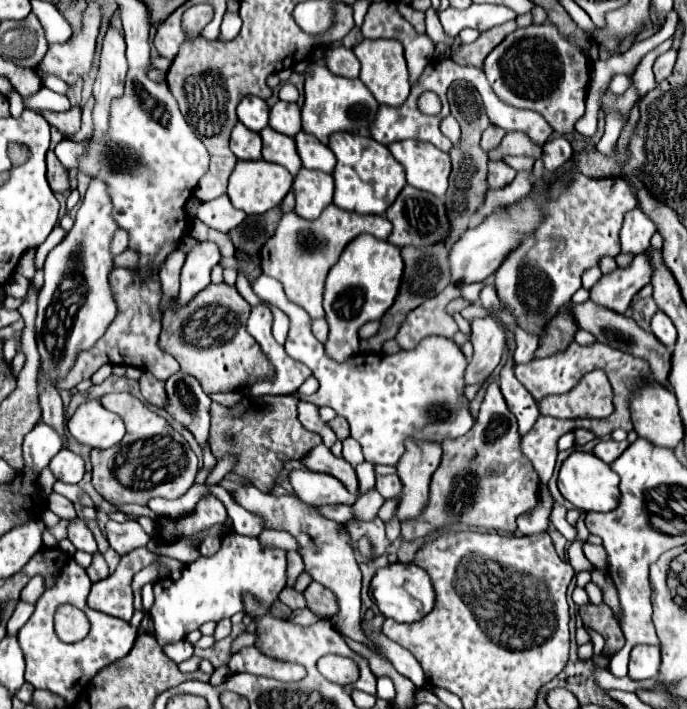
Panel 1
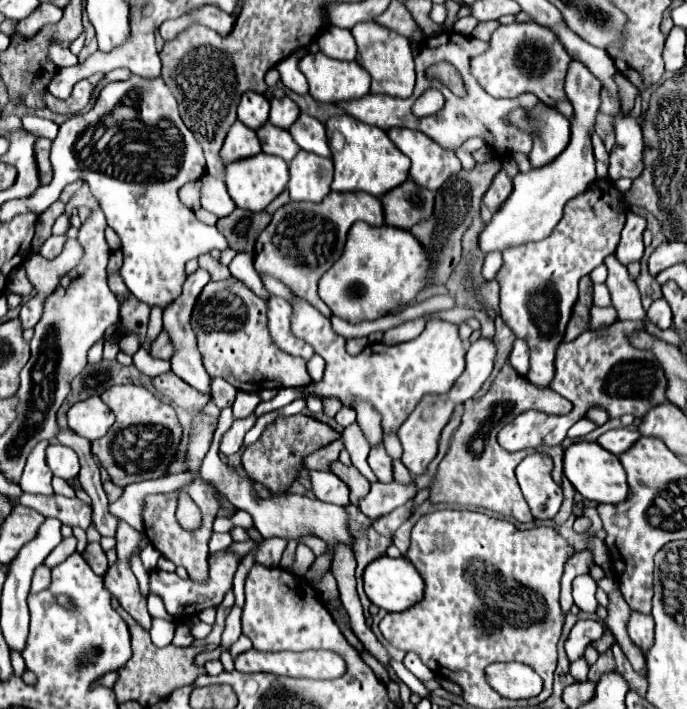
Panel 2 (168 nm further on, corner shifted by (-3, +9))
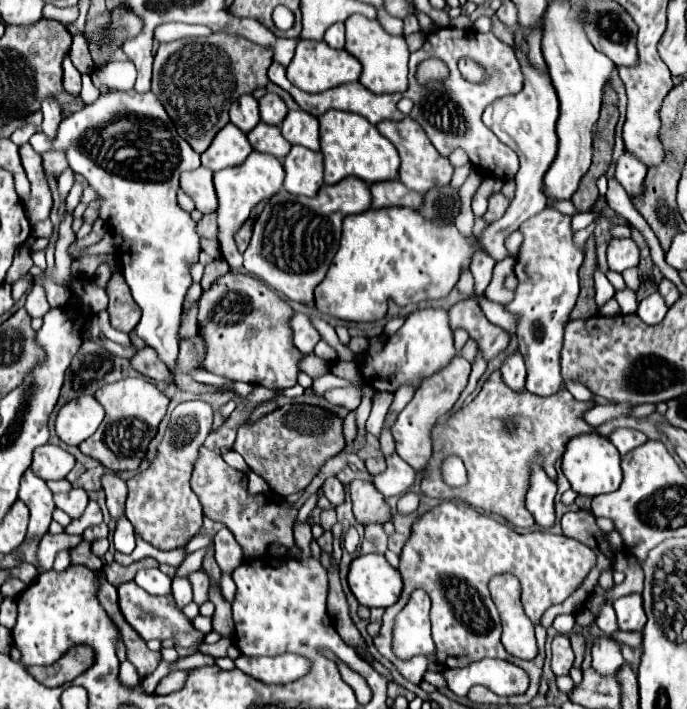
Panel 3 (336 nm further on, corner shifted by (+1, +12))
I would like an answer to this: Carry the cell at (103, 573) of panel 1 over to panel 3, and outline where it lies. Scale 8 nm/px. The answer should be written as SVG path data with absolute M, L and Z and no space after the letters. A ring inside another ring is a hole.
M82 540L76 548L72 548L72 564L82 564L82 566L88 566L90 570L102 568L102 560L90 550L88 540Z

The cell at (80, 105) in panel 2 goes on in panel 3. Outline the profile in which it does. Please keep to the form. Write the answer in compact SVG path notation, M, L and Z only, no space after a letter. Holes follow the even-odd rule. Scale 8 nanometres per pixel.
M66 56L64 58L64 90L68 94L72 94L72 96L78 96L80 88L82 88L82 84L80 84L80 72L72 66L70 58Z

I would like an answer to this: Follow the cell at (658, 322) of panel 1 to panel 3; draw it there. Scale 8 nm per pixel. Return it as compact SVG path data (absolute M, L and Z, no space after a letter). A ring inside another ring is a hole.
M654 292L654 294L646 296L646 298L640 302L636 314L638 314L638 316L642 318L642 322L646 322L646 324L660 324L660 322L664 320L666 312L668 312L668 306L664 304L664 298L662 298L658 292Z

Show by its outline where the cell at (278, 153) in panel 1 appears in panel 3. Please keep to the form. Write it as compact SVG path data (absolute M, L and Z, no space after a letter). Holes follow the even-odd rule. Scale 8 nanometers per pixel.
M260 122L254 130L248 132L248 140L254 150L264 152L264 154L272 154L278 160L282 160L292 148L292 144L288 144L288 140L284 140L284 136L280 136L278 126L270 126L264 122Z

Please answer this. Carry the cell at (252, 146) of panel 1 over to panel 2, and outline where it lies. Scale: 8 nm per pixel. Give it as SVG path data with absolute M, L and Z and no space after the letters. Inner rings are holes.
M236 121L226 139L224 139L224 145L220 149L220 157L222 161L228 165L232 161L238 161L238 159L246 159L246 157L254 157L260 153L260 141L256 137L256 131L244 127L240 121Z

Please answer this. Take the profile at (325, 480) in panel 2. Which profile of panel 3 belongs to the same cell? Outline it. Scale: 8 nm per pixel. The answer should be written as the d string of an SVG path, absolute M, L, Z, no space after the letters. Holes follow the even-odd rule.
M326 478L326 482L322 484L322 490L324 490L324 496L330 500L332 506L338 506L344 502L344 486L338 478Z

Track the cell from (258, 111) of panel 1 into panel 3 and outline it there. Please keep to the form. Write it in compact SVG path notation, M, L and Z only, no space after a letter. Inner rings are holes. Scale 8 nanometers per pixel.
M252 94L240 96L230 108L230 122L236 124L242 132L250 132L260 122L258 100Z

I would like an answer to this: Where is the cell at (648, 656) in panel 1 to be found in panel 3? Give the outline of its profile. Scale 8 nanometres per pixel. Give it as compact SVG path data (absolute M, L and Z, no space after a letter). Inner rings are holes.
M628 594L614 602L614 610L618 616L618 628L624 632L640 632L646 624L646 614L642 608L640 594Z

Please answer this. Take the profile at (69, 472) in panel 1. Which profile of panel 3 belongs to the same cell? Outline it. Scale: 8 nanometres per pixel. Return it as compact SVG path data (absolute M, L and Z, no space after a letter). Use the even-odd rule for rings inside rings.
M44 444L36 448L30 468L42 480L62 480L74 468L74 456L60 446Z

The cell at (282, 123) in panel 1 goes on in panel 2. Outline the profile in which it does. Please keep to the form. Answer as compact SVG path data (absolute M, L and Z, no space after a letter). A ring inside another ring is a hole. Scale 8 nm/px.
M282 97L282 99L270 99L270 115L268 115L268 121L276 127L282 127L282 129L288 129L300 115L300 109L298 105L288 99L288 97Z

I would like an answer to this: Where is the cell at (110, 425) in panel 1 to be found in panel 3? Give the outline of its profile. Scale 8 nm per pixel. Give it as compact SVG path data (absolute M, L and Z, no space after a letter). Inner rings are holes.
M80 396L66 402L56 416L56 434L66 444L78 446L84 438L92 436L104 420L104 408L94 396Z

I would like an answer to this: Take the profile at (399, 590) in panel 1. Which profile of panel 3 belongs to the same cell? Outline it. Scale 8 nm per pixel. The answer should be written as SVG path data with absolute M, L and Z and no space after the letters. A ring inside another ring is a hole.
M380 554L358 556L350 564L348 584L362 606L388 608L396 604L404 588L400 572Z

